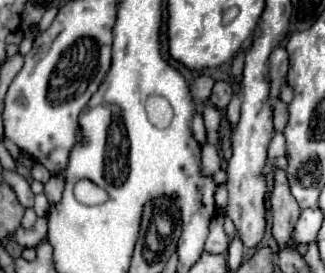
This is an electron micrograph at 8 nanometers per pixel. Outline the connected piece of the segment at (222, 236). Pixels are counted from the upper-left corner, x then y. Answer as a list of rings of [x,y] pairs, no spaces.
[[[222,215],[214,217],[214,221],[210,223],[210,235],[208,235],[208,239],[206,239],[206,251],[208,251],[208,253],[224,253],[224,251],[228,251],[230,239],[228,239],[228,235],[224,233],[222,223],[224,223],[224,217],[222,217]]]

